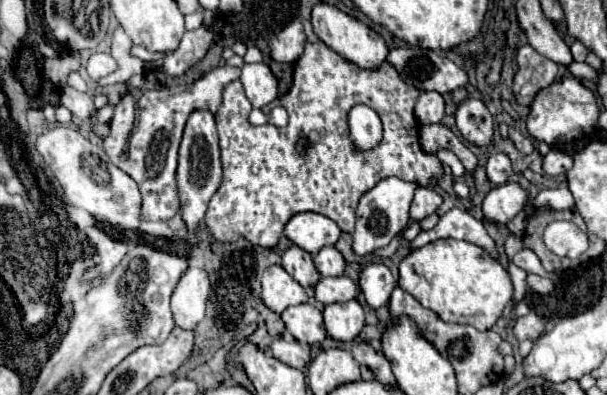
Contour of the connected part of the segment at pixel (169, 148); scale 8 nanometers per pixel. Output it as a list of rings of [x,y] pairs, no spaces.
[[[217,66],[215,70],[199,78],[191,88],[179,94],[165,94],[165,92],[149,90],[139,98],[137,122],[127,142],[129,144],[127,158],[117,158],[115,154],[109,154],[109,158],[113,160],[115,166],[119,166],[123,172],[127,172],[137,182],[139,192],[143,194],[143,218],[145,220],[169,220],[179,212],[181,204],[179,204],[179,194],[177,194],[175,170],[177,170],[177,150],[179,150],[185,122],[193,110],[211,110],[215,114],[223,98],[223,88],[229,82],[237,80],[239,74],[241,74],[239,68]]]

